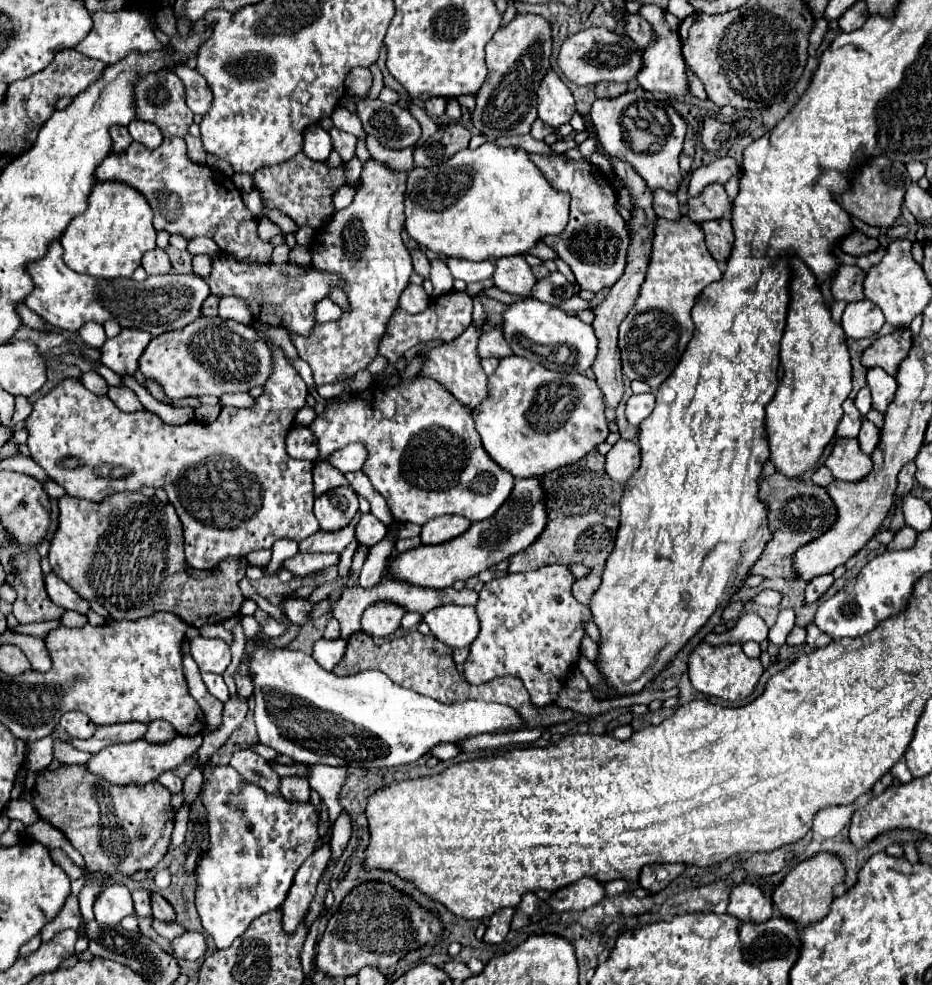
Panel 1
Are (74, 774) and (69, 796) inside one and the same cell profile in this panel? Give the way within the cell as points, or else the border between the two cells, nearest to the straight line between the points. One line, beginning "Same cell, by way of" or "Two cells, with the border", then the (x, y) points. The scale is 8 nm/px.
Same cell, by way of (71, 785)

